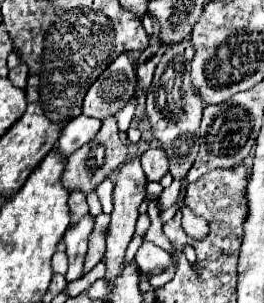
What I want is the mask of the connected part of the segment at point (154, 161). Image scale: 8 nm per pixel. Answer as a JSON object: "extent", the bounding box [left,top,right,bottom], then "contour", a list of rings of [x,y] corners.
{"extent":[141,147,167,181],"contour":[[[149,147],[143,155],[141,155],[141,167],[145,171],[147,181],[161,181],[167,175],[167,155],[161,147]]]}

